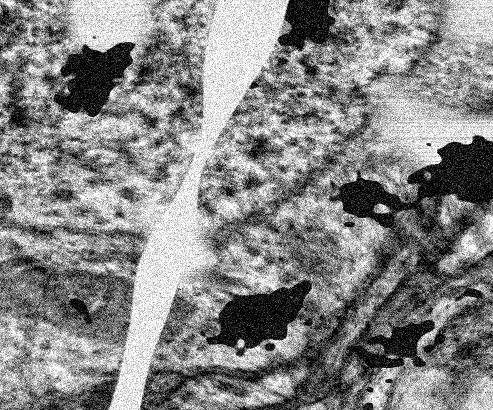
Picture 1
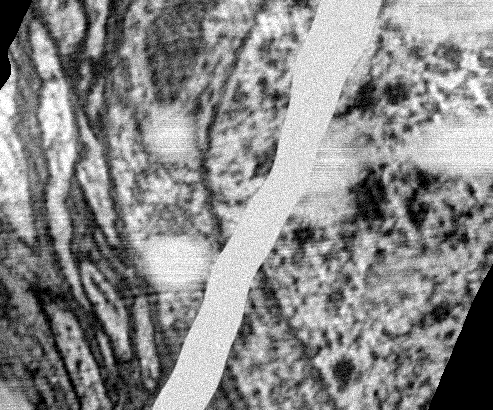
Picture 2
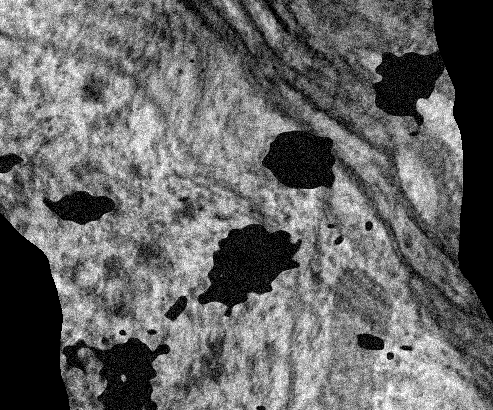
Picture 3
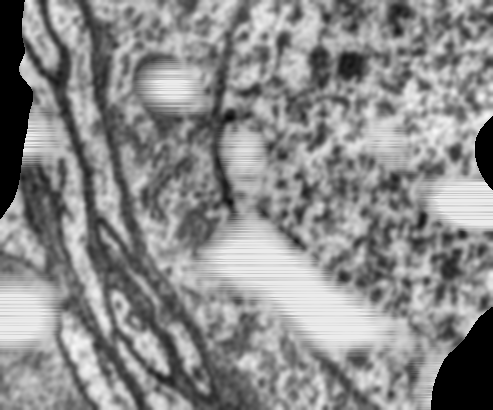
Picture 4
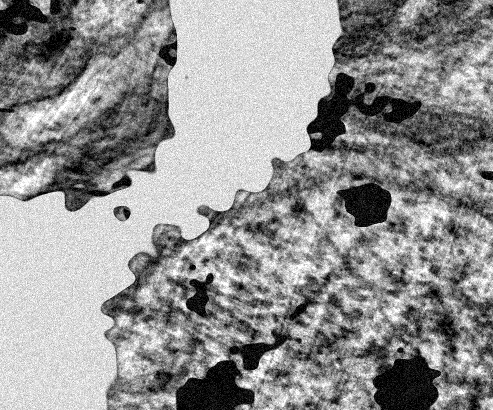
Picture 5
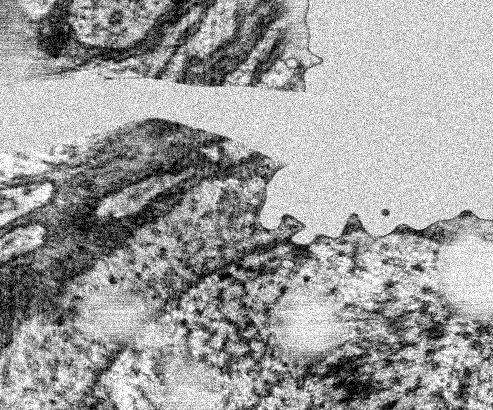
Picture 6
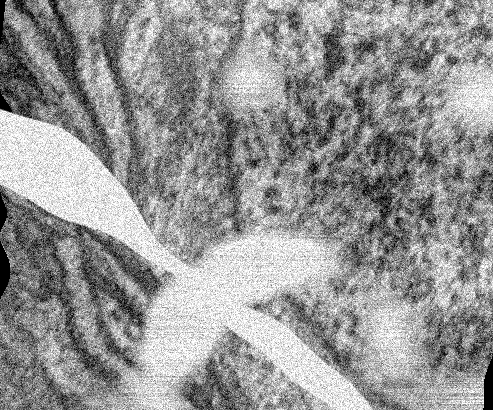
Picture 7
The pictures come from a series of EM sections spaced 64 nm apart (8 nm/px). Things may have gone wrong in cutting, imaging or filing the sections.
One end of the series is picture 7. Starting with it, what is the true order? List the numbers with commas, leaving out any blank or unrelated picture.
7, 4, 2, 3, 1, 5, 6

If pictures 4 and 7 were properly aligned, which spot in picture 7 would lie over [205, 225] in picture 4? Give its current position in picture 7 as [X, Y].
[207, 215]

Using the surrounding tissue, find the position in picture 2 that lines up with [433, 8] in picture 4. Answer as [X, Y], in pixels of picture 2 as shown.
[480, 57]

